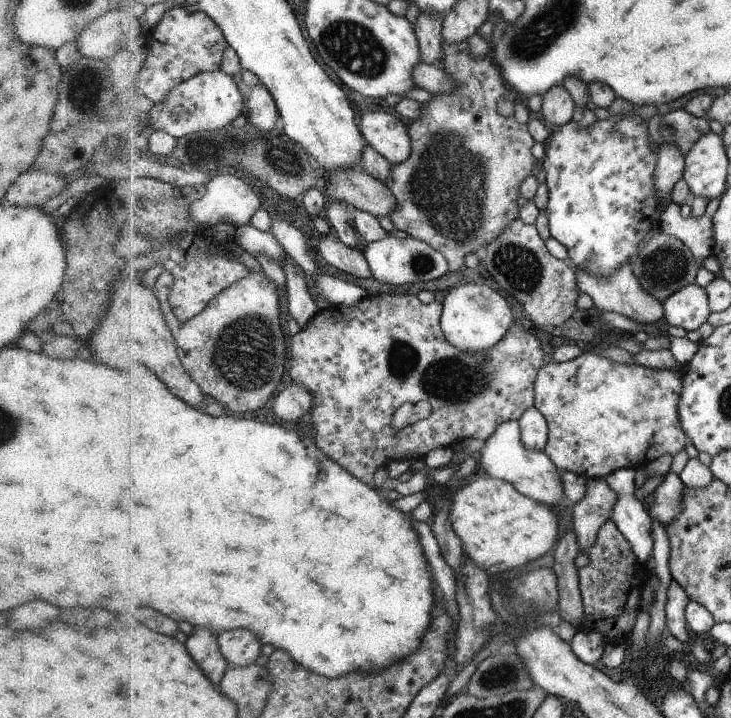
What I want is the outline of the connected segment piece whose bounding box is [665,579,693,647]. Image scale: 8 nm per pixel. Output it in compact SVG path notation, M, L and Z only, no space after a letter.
M672 579L667 589L667 601L665 605L666 627L670 633L683 643L691 647L691 638L693 636L686 628L685 608L690 602L685 590Z

